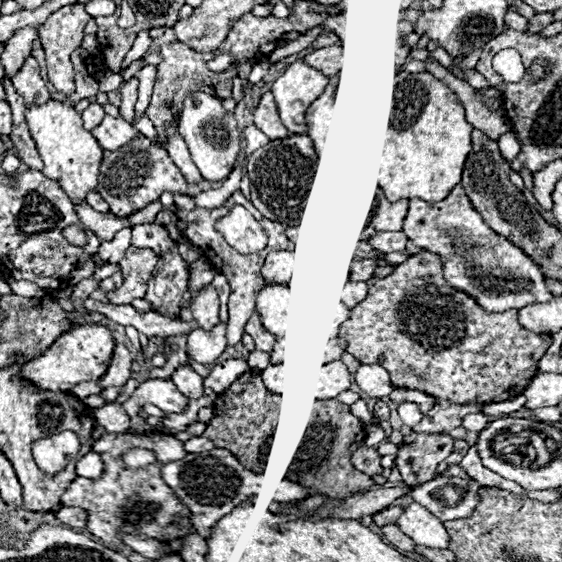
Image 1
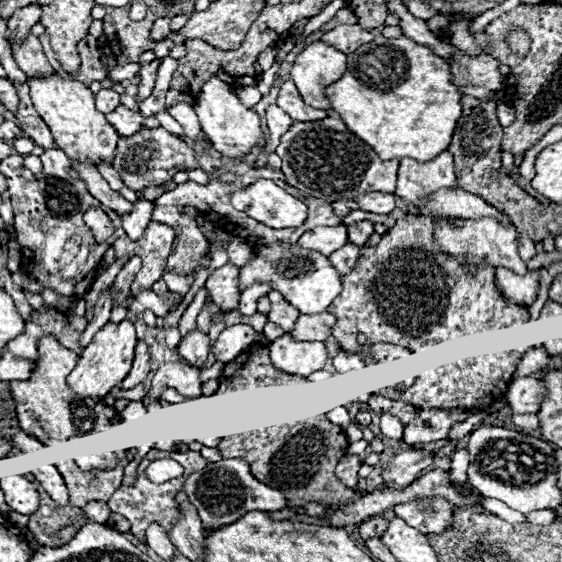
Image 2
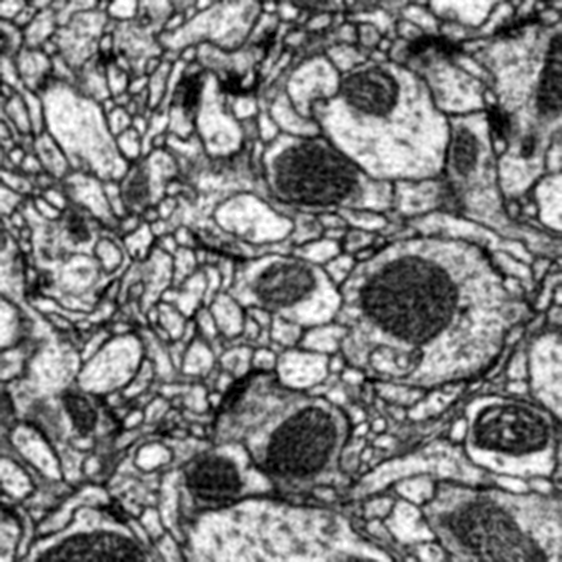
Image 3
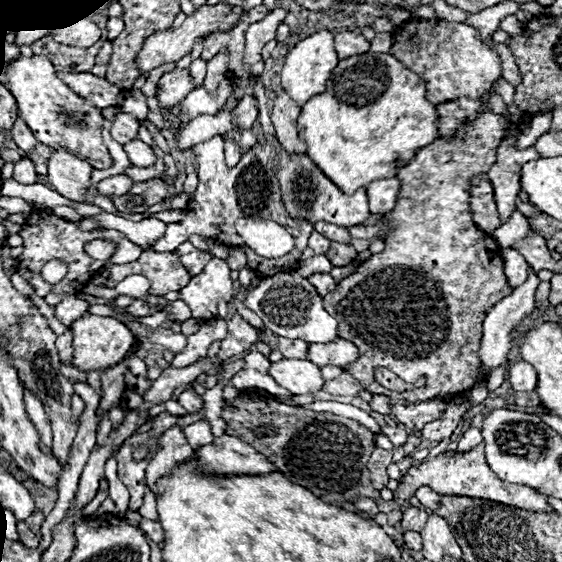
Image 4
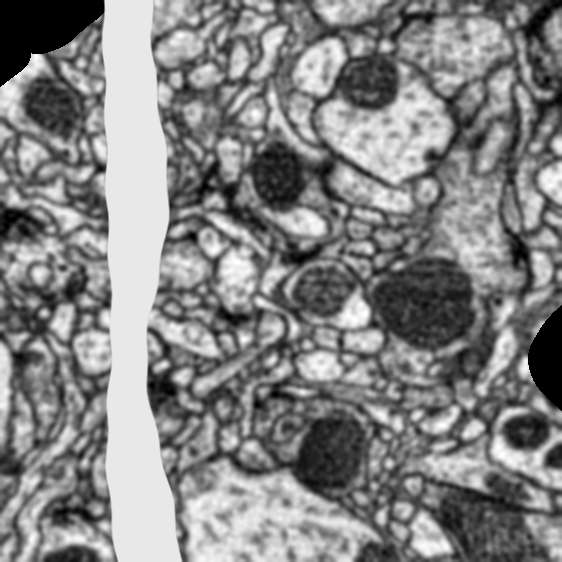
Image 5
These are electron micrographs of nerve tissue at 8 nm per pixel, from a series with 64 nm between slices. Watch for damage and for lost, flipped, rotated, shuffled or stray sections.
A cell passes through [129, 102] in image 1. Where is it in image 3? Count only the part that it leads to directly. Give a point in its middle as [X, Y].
[158, 82]

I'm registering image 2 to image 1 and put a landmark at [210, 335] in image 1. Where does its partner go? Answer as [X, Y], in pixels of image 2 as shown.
[223, 301]

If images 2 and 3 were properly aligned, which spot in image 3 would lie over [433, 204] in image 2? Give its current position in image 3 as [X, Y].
[433, 228]

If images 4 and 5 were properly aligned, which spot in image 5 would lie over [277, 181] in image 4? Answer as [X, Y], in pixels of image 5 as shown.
[301, 170]

